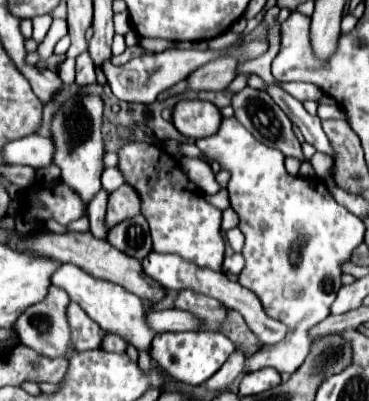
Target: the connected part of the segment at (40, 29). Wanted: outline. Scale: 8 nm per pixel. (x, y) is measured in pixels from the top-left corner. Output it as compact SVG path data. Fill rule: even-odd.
M36 16L32 22L34 22L34 40L42 42L44 40L44 34L48 32L48 26L50 26L50 16Z

